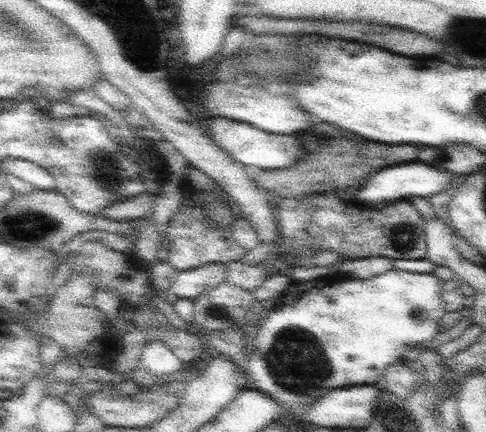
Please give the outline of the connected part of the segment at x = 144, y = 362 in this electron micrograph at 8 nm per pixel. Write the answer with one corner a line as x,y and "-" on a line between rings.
154,339
149,340
143,348
139,365
160,381
167,381
183,372
182,364
166,342

